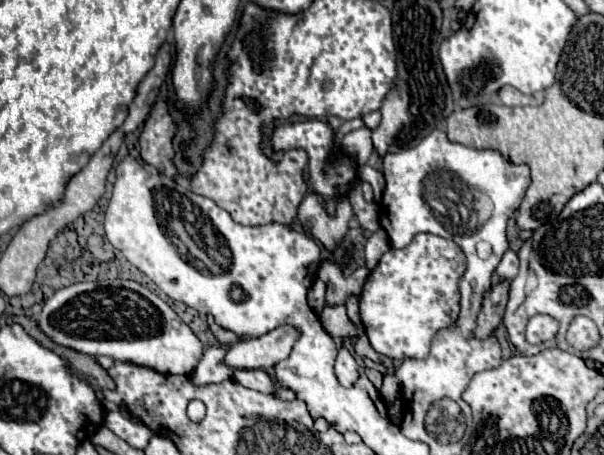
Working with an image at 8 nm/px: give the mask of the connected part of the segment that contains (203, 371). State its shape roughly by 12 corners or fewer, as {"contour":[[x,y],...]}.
{"contour":[[222,345],[204,351],[194,385],[221,383],[233,376],[223,364]]}

